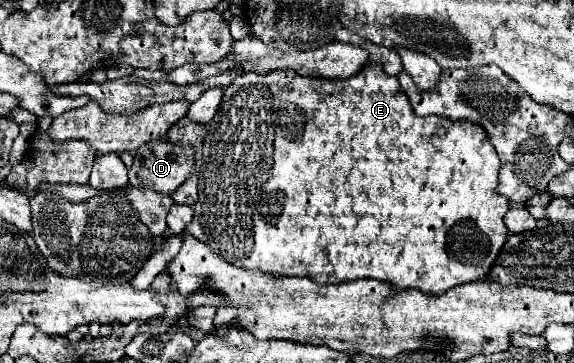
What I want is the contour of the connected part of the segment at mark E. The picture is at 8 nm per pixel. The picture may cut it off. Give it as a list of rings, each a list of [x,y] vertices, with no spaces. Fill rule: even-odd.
[[[367,63],[357,75],[351,75],[349,79],[324,79],[319,77],[303,77],[295,73],[292,69],[276,70],[261,76],[257,73],[241,73],[235,77],[235,81],[225,89],[223,93],[223,99],[221,99],[221,105],[215,113],[215,117],[211,119],[209,123],[209,133],[205,137],[205,145],[203,145],[203,153],[201,153],[201,163],[197,167],[197,175],[199,175],[199,201],[195,203],[193,211],[193,221],[191,225],[185,229],[185,235],[193,235],[195,239],[203,241],[205,245],[209,245],[215,255],[223,257],[227,263],[235,265],[235,267],[243,267],[243,269],[257,269],[257,271],[267,271],[267,273],[277,273],[277,275],[297,275],[297,277],[309,277],[313,279],[315,283],[319,285],[325,285],[325,283],[341,283],[341,281],[351,281],[351,279],[361,279],[361,277],[373,277],[373,279],[381,279],[381,281],[389,281],[393,283],[397,289],[405,289],[405,287],[413,287],[413,289],[419,289],[423,293],[433,293],[433,295],[439,295],[439,293],[445,293],[447,289],[455,287],[455,285],[463,285],[463,283],[471,283],[471,281],[479,281],[485,277],[485,273],[489,271],[489,267],[493,265],[499,249],[503,247],[503,243],[507,241],[507,227],[503,223],[503,215],[509,211],[509,199],[505,195],[499,195],[497,193],[497,175],[499,175],[499,157],[497,157],[497,151],[495,147],[491,147],[491,141],[487,139],[487,133],[483,133],[483,127],[479,127],[477,123],[471,123],[471,121],[451,121],[447,117],[417,117],[411,109],[411,103],[407,99],[407,95],[403,93],[403,89],[399,87],[399,81],[397,77],[391,77],[391,75],[385,75],[383,67],[381,65],[371,65]],[[365,71],[377,71],[377,75],[365,75]],[[271,125],[275,127],[275,141],[273,141],[273,155],[271,155]]]

